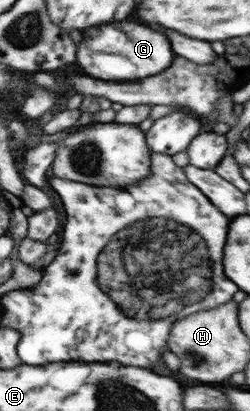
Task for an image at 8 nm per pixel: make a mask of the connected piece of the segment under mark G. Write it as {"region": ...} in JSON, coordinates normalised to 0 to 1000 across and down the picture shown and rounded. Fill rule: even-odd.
{"region":[[[476,51],[476,66],[460,56],[436,56],[412,66],[356,66],[348,75],[328,78],[328,85],[340,85],[340,100],[332,109],[312,112],[324,129],[308,148],[356,182],[388,192],[540,197],[540,192],[636,182],[692,158],[700,129],[676,90],[580,61],[532,56],[532,51]]]}

